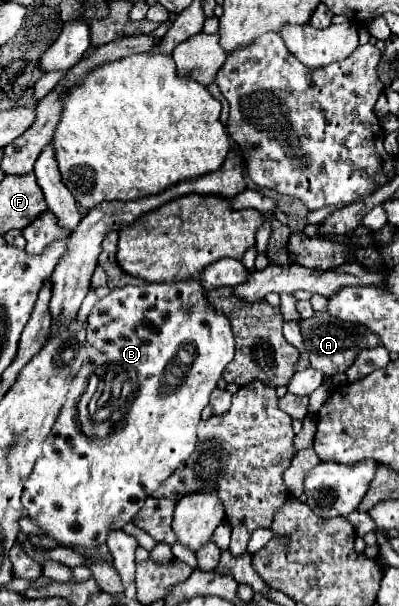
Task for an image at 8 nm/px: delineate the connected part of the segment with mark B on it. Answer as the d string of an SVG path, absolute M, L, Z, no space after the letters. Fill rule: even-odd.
M200 278L112 288L106 298L94 304L88 316L86 360L70 384L64 408L50 436L44 440L42 458L36 460L32 476L24 486L22 504L32 522L46 530L58 544L74 544L84 550L104 544L110 530L120 530L124 524L132 522L144 500L194 452L200 412L208 406L208 398L232 356L234 336L230 320L224 312L212 308ZM102 370L114 372L118 382L128 382L136 394L126 414L112 424L108 436L90 438L80 430L76 406L88 386L88 378Z

